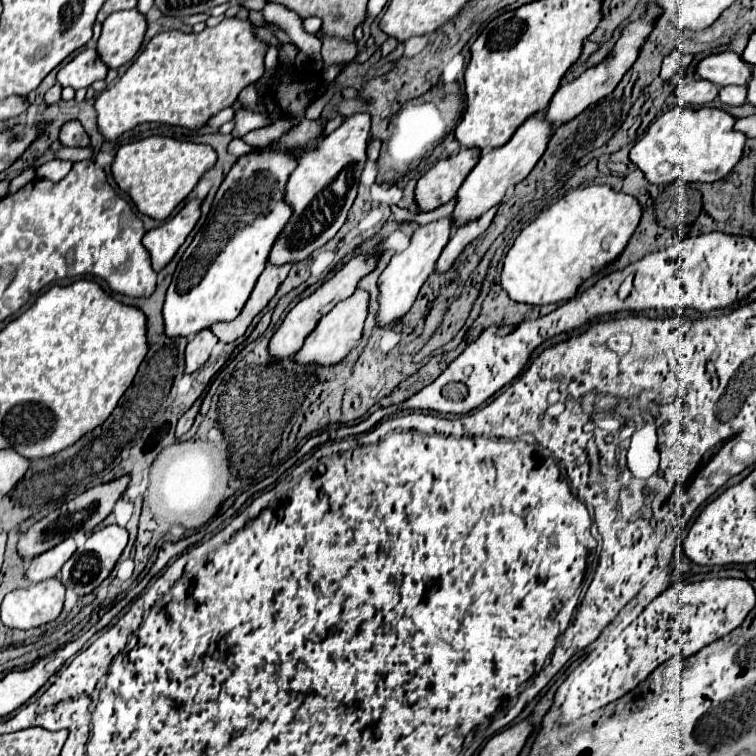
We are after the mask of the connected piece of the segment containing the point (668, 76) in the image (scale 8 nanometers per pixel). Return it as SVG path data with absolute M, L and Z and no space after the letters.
M675 49L671 55L667 55L665 59L663 59L663 67L661 67L661 79L665 79L665 81L671 81L677 73L681 73L683 71L683 51L679 51L679 49Z

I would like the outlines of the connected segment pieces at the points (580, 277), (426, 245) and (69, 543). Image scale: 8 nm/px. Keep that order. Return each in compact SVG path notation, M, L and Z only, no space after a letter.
M589 185L569 191L525 227L509 249L501 285L513 301L547 305L577 295L585 279L613 263L627 247L643 217L643 207L633 195L613 191L609 185Z
M439 219L439 221L429 223L429 225L423 225L413 233L411 245L405 251L393 255L391 263L381 273L379 283L377 283L379 301L377 301L377 313L375 313L375 327L387 327L387 325L395 323L397 319L401 319L411 309L411 305L417 299L421 285L427 281L427 277L435 269L435 263L437 263L443 247L449 241L451 229L453 229L451 219Z
M67 537L63 543L55 545L53 549L37 555L35 559L31 559L27 563L25 579L31 581L31 583L37 583L37 581L45 581L45 579L57 577L57 573L61 571L65 561L75 553L75 549L77 547L75 547L73 537Z

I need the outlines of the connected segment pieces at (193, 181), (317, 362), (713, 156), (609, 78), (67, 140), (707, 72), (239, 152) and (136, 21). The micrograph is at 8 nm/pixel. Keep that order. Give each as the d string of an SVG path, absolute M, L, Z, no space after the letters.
M153 135L123 145L117 151L111 169L119 189L133 199L139 213L163 221L193 191L203 173L209 171L215 163L217 163L217 153L211 145Z
M357 289L351 297L343 299L337 307L333 307L325 317L321 317L321 321L317 323L313 333L307 335L299 353L293 355L293 361L297 365L307 365L307 367L311 367L311 365L313 367L329 367L329 365L337 365L341 359L345 359L351 345L363 333L363 323L367 319L367 301L369 301L369 293Z
M677 105L647 129L631 149L629 159L645 173L649 183L671 183L675 179L693 183L719 181L743 157L747 137L733 129L735 121L737 119L723 109Z
M649 5L649 7L647 7L647 15L645 15L643 19L633 21L633 23L629 23L629 25L623 29L621 39L615 43L613 51L607 55L607 59L605 59L603 63L599 63L599 65L595 65L595 67L591 67L591 69L587 69L587 71L585 71L581 77L577 77L573 83L567 83L567 85L559 87L559 91L557 91L555 97L553 97L553 101L549 103L549 109L545 111L547 123L553 125L553 127L559 127L559 125L571 121L573 117L577 117L581 111L585 111L591 103L597 103L599 99L603 99L603 97L607 97L609 93L613 93L613 89L617 87L617 83L621 81L621 77L623 77L623 75L629 71L629 67L635 63L637 53L639 53L643 41L647 39L647 35L651 33L653 21L659 17L659 13L661 13L661 11L659 11L657 5Z
M67 121L61 127L59 139L65 147L87 147L89 145L89 137L79 121Z
M721 51L705 57L697 65L697 75L715 85L747 85L751 77L751 65L741 61L741 55L733 51Z
M233 138L227 147L228 152L236 157L240 157L247 153L251 153L255 151L255 149L256 148L246 144L240 138Z
M115 11L103 21L97 53L111 69L121 67L137 55L145 33L147 21L141 11Z

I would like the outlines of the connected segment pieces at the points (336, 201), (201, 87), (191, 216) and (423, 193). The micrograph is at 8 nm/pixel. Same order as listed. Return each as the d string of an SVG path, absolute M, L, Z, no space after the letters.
M355 113L343 121L339 129L329 133L321 145L299 159L297 169L291 173L285 201L293 207L293 217L287 227L277 237L269 263L283 265L295 263L311 257L311 253L323 247L347 219L347 211L353 205L357 195L357 185L361 171L367 161L367 139L371 129L371 115L369 113Z
M235 17L223 19L217 27L205 27L201 33L159 33L113 87L95 95L97 129L105 141L115 141L121 133L151 121L203 127L211 115L231 107L245 85L263 75L263 55L265 43L253 35L251 23Z
M191 199L175 217L165 221L161 227L145 233L143 247L149 251L155 271L161 271L175 257L175 253L179 251L179 247L183 245L183 241L187 239L187 235L191 233L201 215L199 207L201 201Z
M461 149L457 155L451 155L431 167L417 181L415 189L415 201L421 211L433 211L449 203L457 195L465 177L471 173L473 165L477 165L479 157L479 149Z

